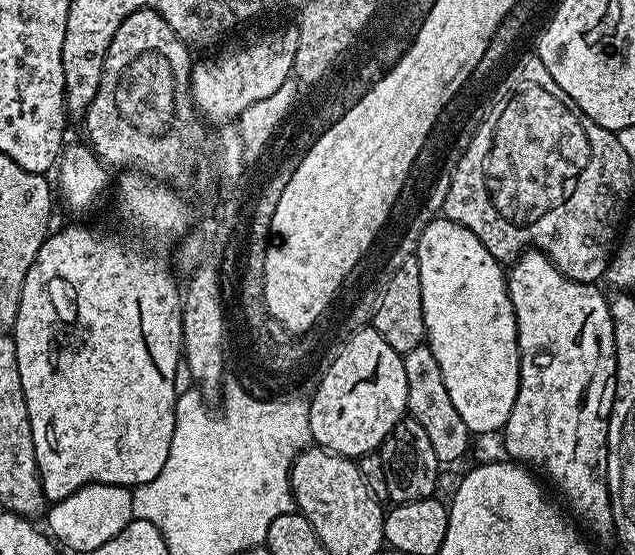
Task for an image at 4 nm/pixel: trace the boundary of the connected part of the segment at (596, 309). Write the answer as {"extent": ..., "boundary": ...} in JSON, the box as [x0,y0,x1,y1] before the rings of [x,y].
{"extent":[503,251,617,537],"boundary":[[[540,251],[522,253],[508,266],[507,280],[511,307],[517,320],[521,370],[515,407],[511,407],[511,415],[503,430],[505,449],[509,452],[506,454],[530,470],[541,469],[540,476],[557,488],[556,496],[569,504],[568,512],[578,522],[585,521],[586,527],[597,537],[605,537],[608,533],[610,536],[614,527],[607,483],[607,435],[613,396],[617,390],[617,356],[613,316],[606,294],[601,294],[596,284],[572,281],[553,266],[546,253]]]}

